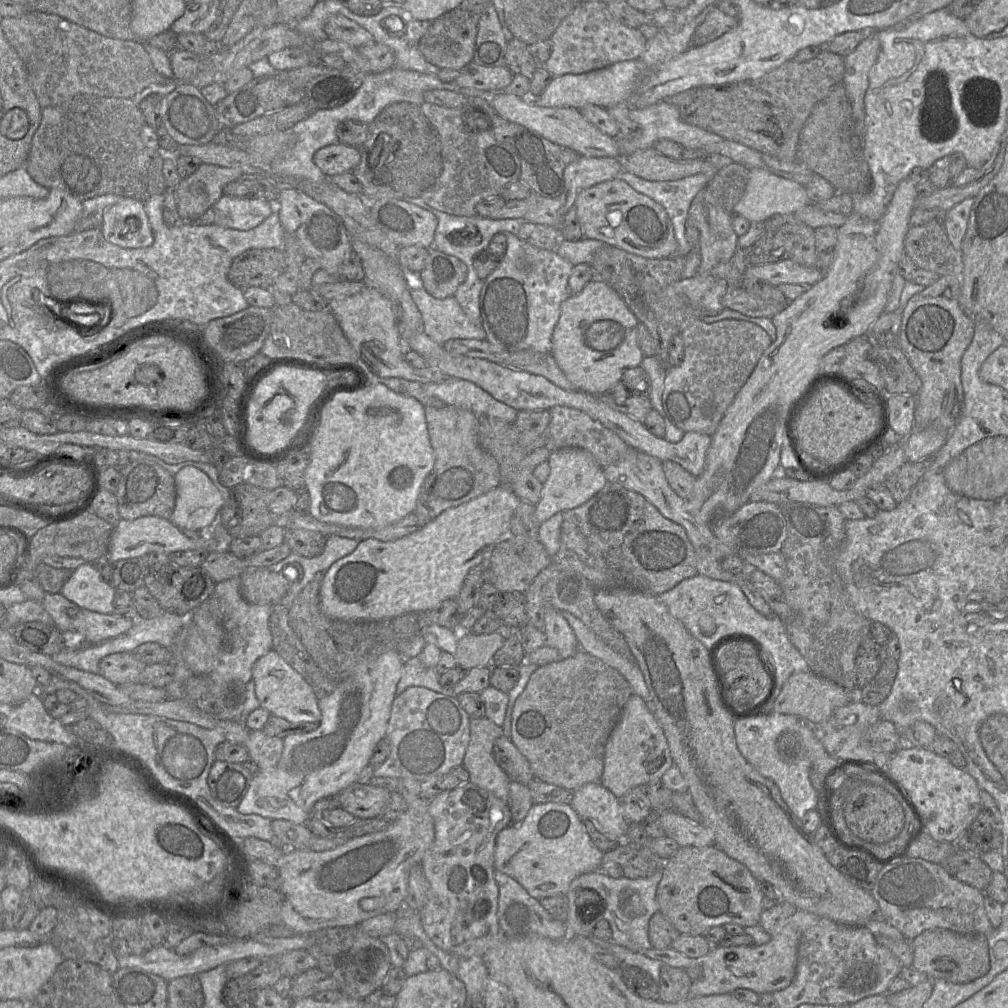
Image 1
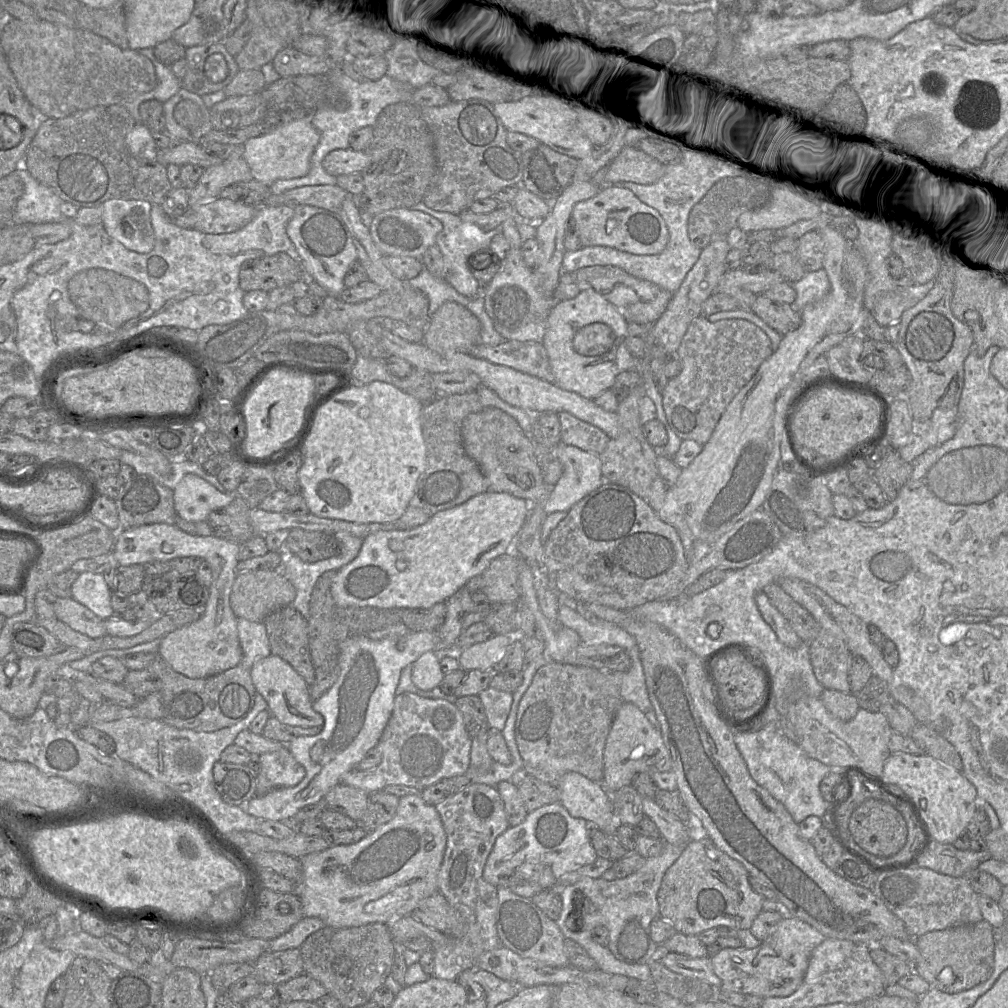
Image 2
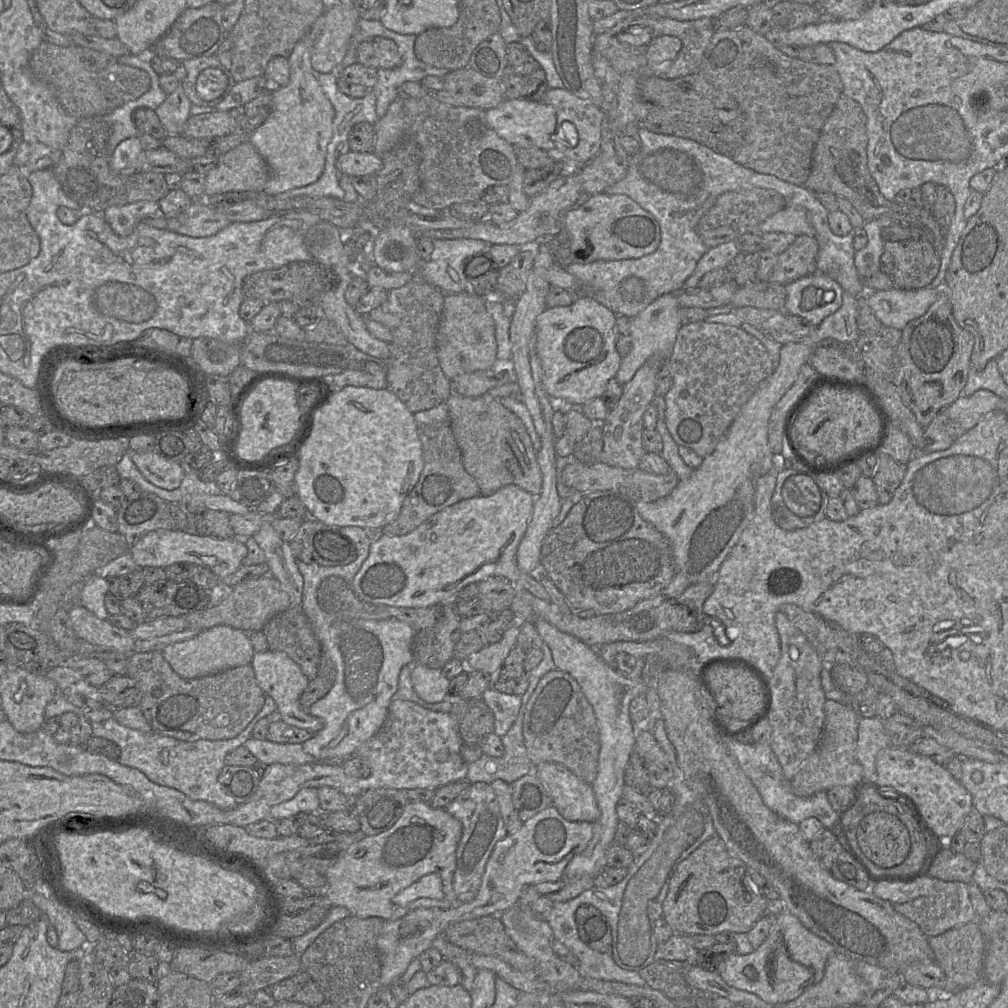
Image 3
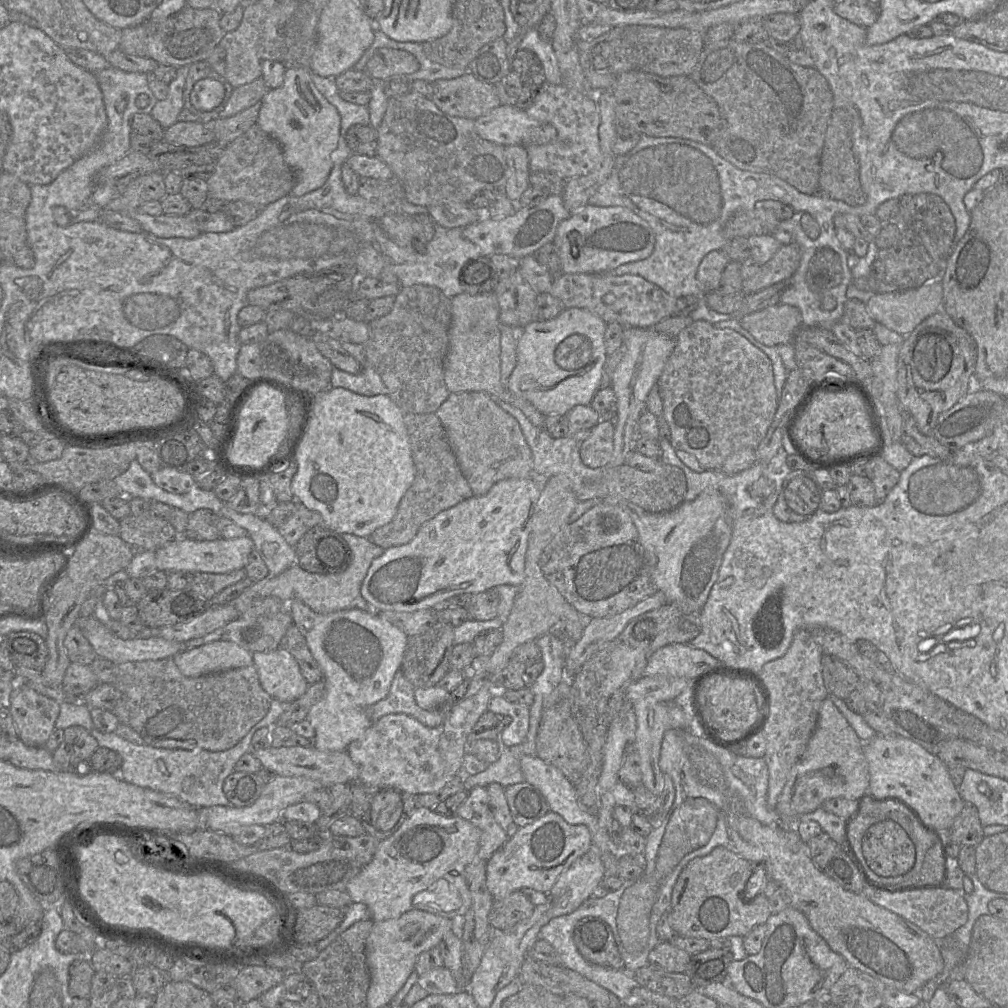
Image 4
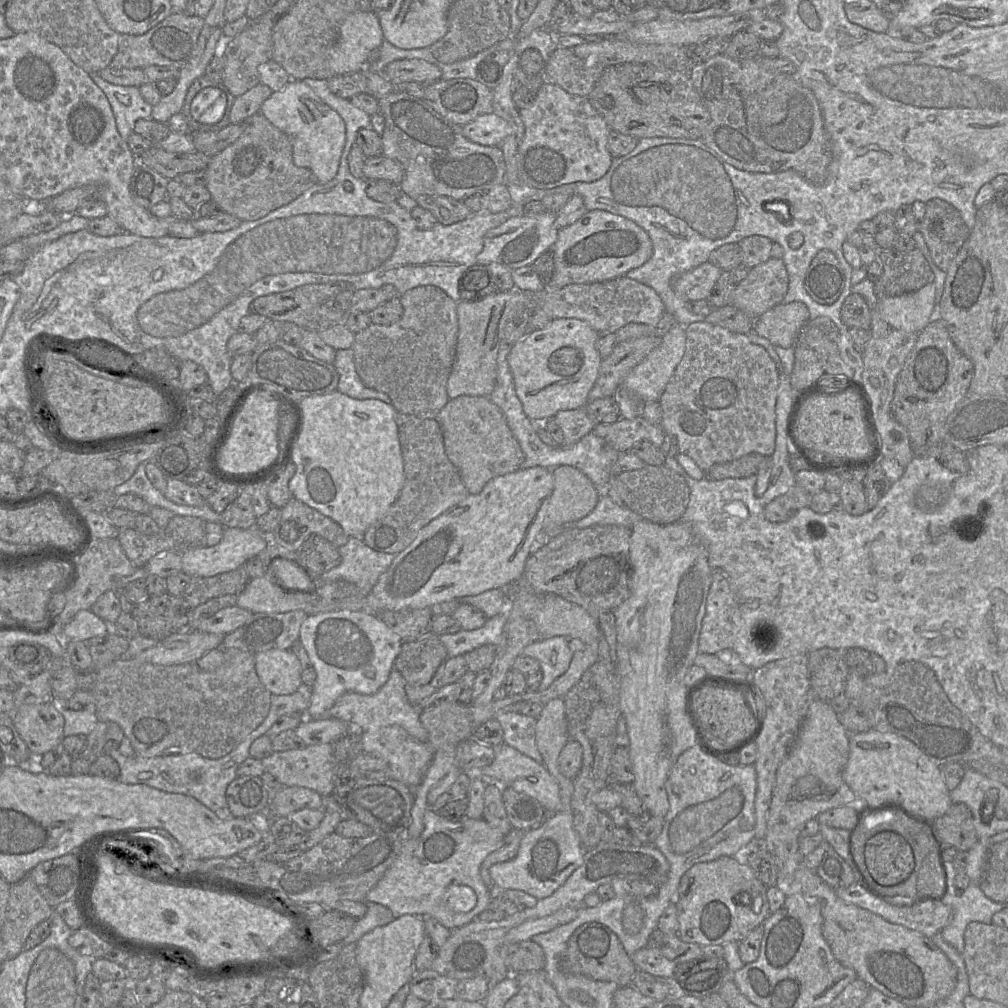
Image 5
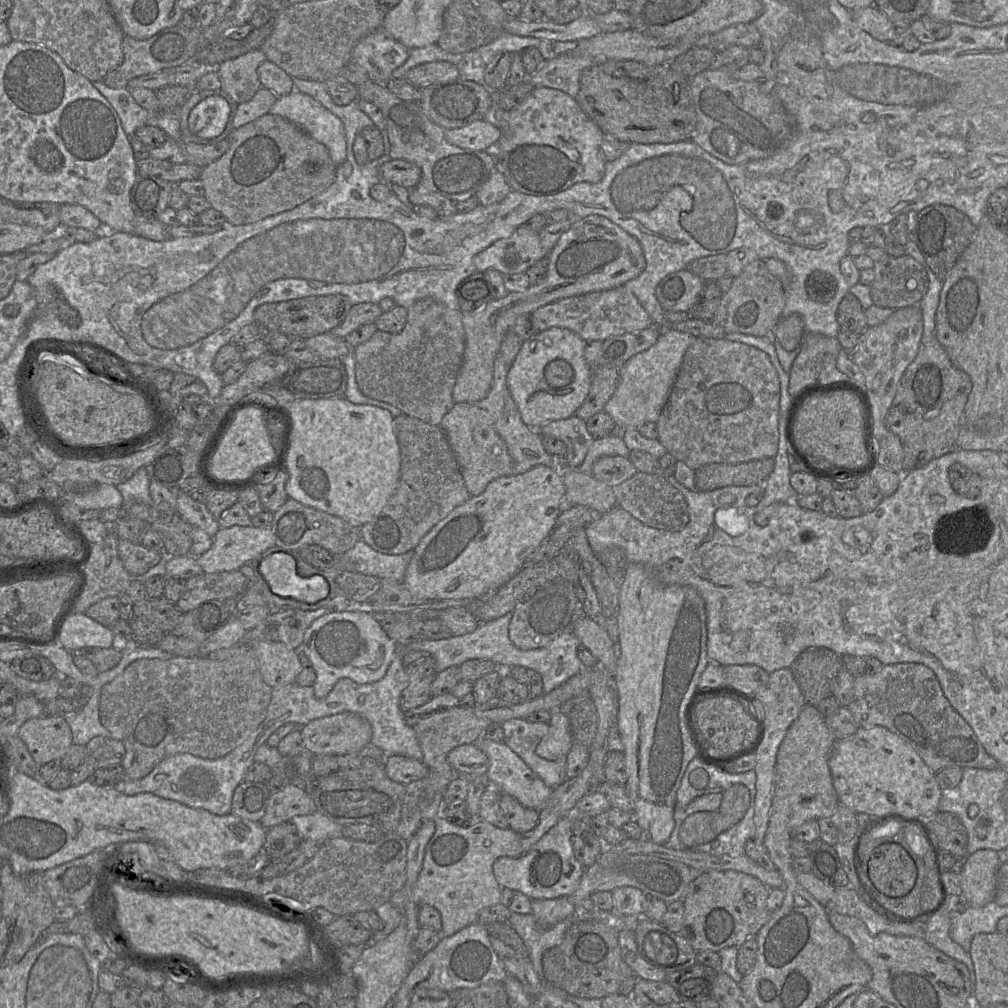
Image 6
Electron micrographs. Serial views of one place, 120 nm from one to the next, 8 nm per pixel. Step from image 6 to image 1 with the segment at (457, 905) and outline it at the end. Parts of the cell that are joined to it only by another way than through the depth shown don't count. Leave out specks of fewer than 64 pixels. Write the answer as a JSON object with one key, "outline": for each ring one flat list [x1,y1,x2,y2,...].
{"outline":[[399,779,397,792,404,797,407,810,382,831,349,839,345,844,326,851,286,849,277,867,278,888,285,898,279,923,295,934,308,935,325,928,358,926,375,916,397,912,405,904,411,869,421,865,435,837,433,819,428,802,421,798,420,785,421,782,415,779]]}

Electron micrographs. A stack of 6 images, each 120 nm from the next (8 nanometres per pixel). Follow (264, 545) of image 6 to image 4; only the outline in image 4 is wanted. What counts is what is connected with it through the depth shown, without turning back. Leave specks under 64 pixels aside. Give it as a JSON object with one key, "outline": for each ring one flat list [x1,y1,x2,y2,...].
{"outline":[[249,535,237,538,218,538,216,540,192,540,178,536,175,540,155,550,155,559,158,570,166,573,172,571,189,571,192,573,229,573,245,568,254,542]]}

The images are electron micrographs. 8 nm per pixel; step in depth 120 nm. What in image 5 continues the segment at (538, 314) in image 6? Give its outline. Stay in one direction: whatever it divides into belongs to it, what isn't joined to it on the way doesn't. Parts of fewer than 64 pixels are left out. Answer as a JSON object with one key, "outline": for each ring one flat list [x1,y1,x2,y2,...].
{"outline":[[627,276,604,282,570,284,555,291,546,291,541,296,541,306,552,320,577,318,588,323,598,333,615,333,631,323,653,326,666,312,662,299,651,287]]}

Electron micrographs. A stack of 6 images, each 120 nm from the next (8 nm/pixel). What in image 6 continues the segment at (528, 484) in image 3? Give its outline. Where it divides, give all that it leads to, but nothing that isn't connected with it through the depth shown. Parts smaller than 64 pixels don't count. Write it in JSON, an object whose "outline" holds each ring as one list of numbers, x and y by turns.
{"outline":[[475,402,454,403,443,416,440,426,447,437,471,496,477,496,484,492,492,480,511,475,514,461,487,410,479,407]]}

